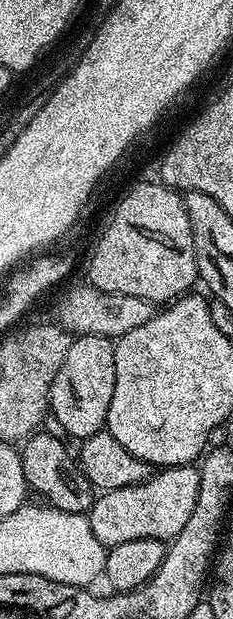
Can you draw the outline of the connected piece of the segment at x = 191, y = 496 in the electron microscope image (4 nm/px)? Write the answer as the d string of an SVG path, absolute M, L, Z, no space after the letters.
M167 466L144 482L99 493L88 511L92 533L107 548L128 540L160 540L169 543L188 524L200 492L198 466Z

